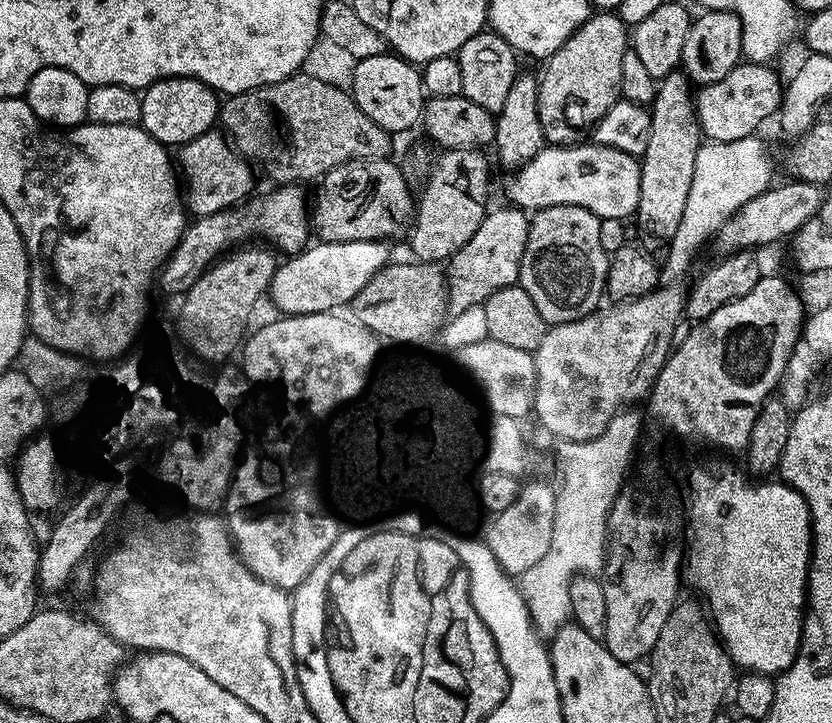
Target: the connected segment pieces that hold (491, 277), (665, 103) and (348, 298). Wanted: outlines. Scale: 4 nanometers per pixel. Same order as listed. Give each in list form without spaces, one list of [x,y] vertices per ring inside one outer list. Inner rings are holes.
[[[515,206],[496,208],[476,225],[472,235],[460,245],[446,264],[448,299],[453,309],[475,308],[491,300],[504,288],[519,281],[523,254],[530,233],[530,216]]]
[[[674,71],[659,81],[650,111],[650,142],[646,142],[646,150],[640,160],[642,194],[638,198],[636,216],[650,235],[664,240],[667,236],[668,239],[675,237],[682,222],[682,210],[686,210],[686,198],[690,194],[690,182],[694,182],[694,162],[702,147],[694,88],[683,71]]]
[[[355,240],[354,242],[316,242],[303,250],[289,255],[288,260],[277,267],[267,295],[272,295],[272,304],[277,313],[285,316],[305,316],[315,312],[330,312],[351,305],[358,295],[384,268],[388,267],[389,245],[383,240]]]

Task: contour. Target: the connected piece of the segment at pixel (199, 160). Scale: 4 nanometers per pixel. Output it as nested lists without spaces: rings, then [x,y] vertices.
[[[213,130],[202,134],[188,144],[179,145],[178,152],[182,192],[186,197],[187,211],[193,217],[199,218],[222,212],[225,208],[239,205],[245,198],[253,195],[253,165],[236,151],[232,140],[223,131]]]

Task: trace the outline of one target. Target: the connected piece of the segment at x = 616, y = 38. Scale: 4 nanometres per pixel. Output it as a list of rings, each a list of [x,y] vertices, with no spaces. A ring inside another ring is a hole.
[[[600,10],[547,58],[544,76],[539,77],[538,116],[549,145],[577,143],[580,132],[587,133],[621,99],[622,60],[629,50],[629,25],[615,11]]]

